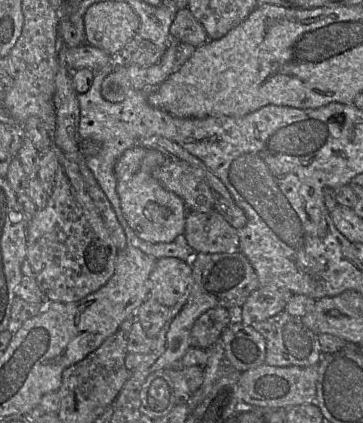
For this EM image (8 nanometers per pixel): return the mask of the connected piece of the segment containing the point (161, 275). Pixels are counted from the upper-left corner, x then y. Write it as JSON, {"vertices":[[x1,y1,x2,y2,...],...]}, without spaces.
{"vertices":[[164,256,156,260,149,276,150,296,172,307,184,295,192,281,192,268,184,260]]}

